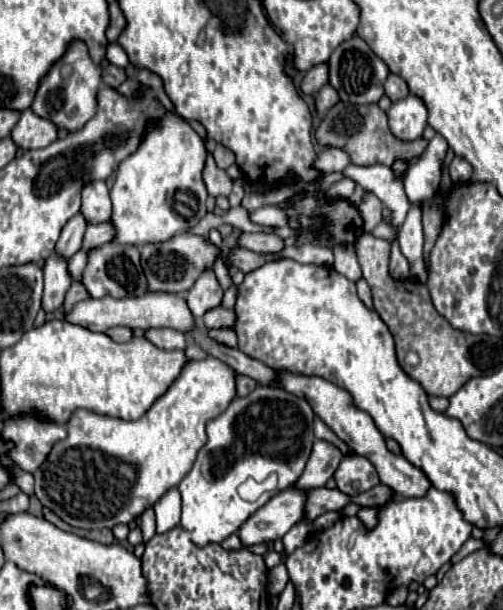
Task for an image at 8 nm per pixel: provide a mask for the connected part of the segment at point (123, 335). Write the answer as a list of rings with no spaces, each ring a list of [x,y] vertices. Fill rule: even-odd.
[[[113,327],[107,331],[107,335],[117,343],[127,343],[133,337],[133,329],[129,327]]]

